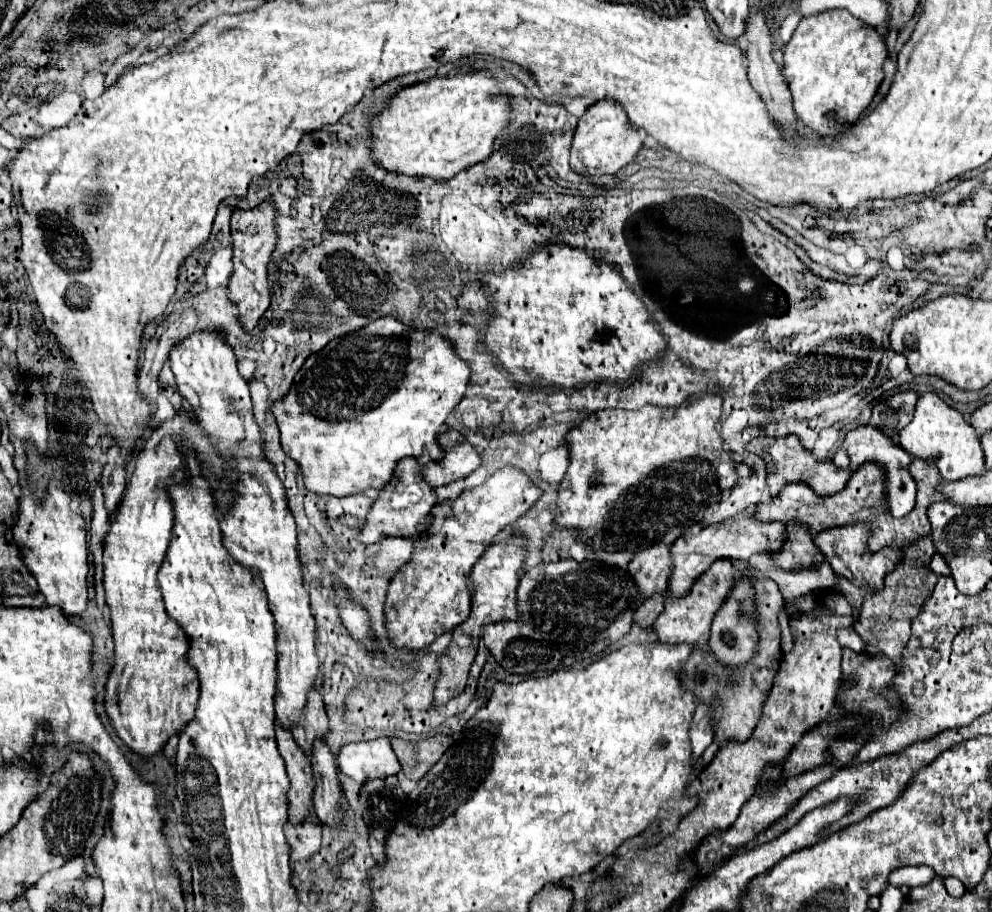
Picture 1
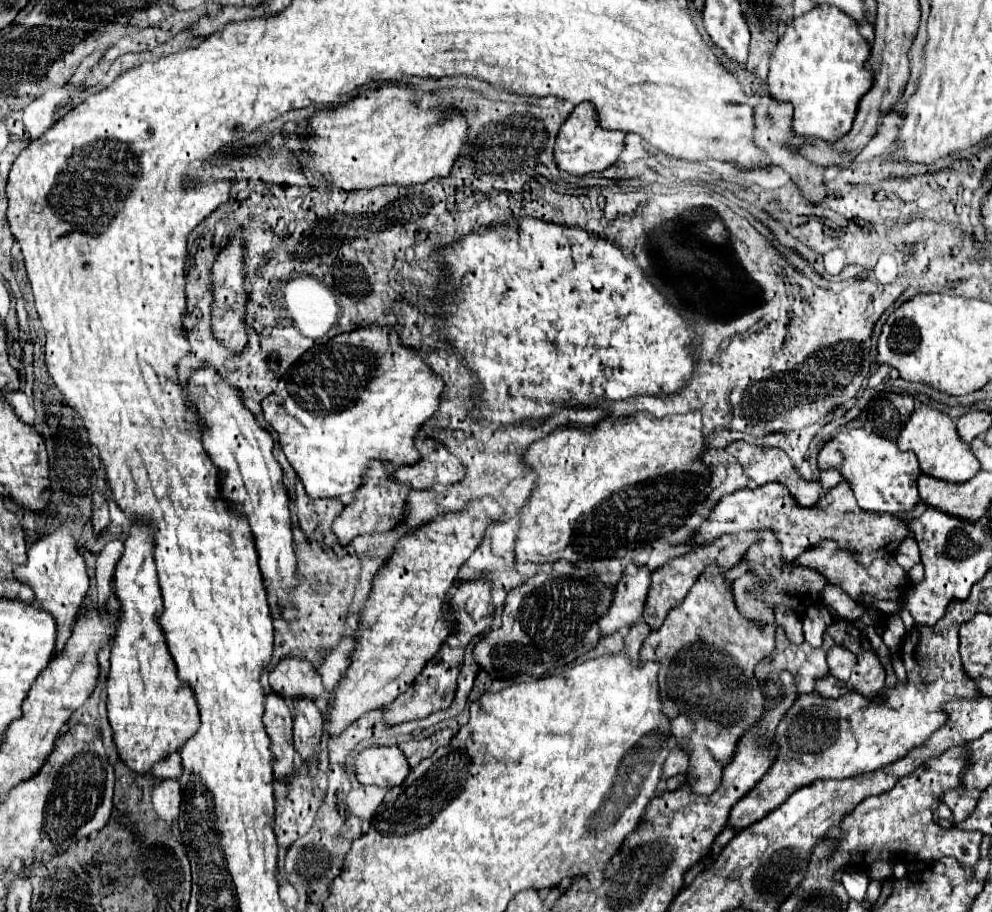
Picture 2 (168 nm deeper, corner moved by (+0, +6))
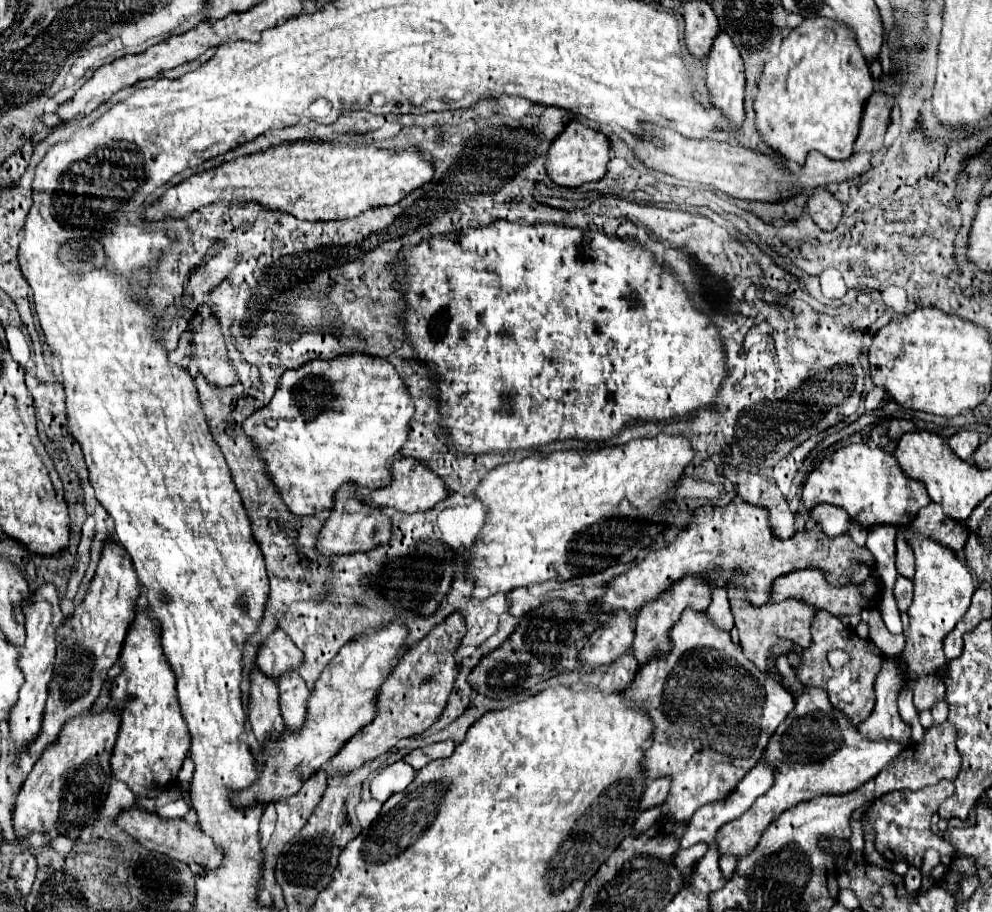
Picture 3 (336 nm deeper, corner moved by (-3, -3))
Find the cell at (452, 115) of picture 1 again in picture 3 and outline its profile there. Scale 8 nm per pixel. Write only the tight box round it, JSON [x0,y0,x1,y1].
[143,133,433,221]

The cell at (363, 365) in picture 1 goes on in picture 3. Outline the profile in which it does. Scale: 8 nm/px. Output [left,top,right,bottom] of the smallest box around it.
[243,353,413,515]

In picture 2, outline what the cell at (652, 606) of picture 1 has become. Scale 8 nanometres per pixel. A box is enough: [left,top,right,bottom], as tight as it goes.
[624,622,650,660]

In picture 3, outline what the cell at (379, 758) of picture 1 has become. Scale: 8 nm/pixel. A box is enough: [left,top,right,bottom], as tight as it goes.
[371,761,415,801]

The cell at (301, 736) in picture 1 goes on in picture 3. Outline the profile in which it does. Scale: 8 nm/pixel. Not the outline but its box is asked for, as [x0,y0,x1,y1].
[257,629,303,679]

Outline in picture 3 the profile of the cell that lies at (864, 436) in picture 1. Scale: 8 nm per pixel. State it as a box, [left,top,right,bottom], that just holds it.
[801,443,931,529]

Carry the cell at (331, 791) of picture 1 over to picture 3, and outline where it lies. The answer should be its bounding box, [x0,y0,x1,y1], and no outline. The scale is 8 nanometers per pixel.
[277,673,311,731]

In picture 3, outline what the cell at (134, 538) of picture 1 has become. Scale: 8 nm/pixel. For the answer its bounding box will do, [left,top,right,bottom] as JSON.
[111,609,191,797]

